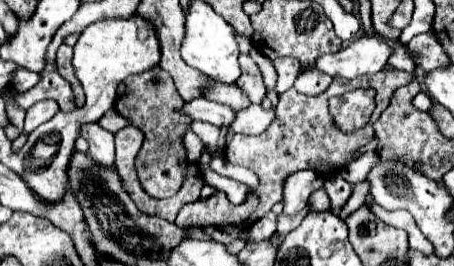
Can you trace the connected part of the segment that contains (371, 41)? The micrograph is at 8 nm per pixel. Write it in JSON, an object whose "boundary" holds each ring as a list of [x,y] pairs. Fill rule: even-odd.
{"boundary":[[[362,34],[340,52],[320,58],[316,70],[322,70],[330,76],[340,74],[344,78],[358,78],[364,74],[380,72],[386,66],[390,54],[392,48],[384,38]]]}

